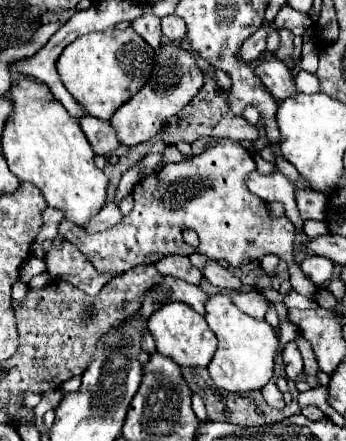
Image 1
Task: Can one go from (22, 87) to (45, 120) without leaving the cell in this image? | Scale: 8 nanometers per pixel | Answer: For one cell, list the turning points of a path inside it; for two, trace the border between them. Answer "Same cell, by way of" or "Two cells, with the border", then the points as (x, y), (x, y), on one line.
Same cell, by way of (30, 102)

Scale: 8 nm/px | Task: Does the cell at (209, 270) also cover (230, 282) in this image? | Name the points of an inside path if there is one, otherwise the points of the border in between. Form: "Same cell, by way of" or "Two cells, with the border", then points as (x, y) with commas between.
Same cell, by way of (221, 273)

